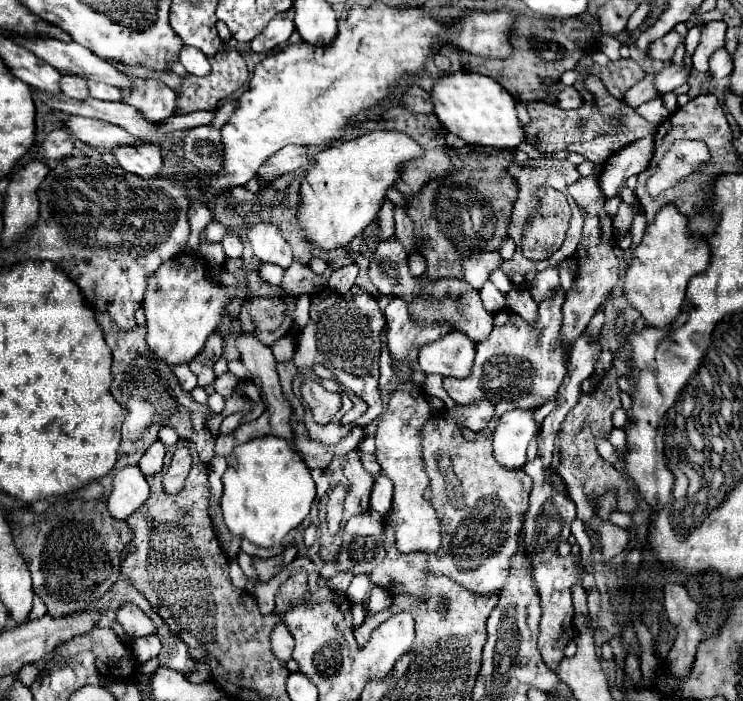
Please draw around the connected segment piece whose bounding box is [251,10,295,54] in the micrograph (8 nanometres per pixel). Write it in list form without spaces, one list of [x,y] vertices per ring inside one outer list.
[[[287,10],[285,14],[273,18],[273,22],[269,22],[269,26],[261,34],[257,34],[257,38],[251,40],[251,50],[257,54],[267,54],[283,42],[287,42],[293,30],[293,10]]]

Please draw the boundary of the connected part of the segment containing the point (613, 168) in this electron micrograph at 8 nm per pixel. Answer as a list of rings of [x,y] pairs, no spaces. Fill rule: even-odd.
[[[653,138],[637,140],[615,152],[599,176],[599,186],[605,198],[617,196],[629,176],[647,170],[651,158],[653,158]]]

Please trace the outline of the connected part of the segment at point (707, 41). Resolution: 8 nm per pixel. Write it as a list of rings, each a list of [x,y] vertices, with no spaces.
[[[723,20],[719,22],[707,22],[703,28],[703,36],[701,42],[693,54],[693,68],[699,72],[707,72],[709,68],[709,58],[721,50],[721,46],[725,46],[725,30],[727,24]]]

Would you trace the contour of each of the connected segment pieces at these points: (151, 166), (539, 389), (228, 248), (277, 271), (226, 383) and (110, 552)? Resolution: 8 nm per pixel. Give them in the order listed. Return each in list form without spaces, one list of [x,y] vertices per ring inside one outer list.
[[[145,142],[145,146],[137,148],[127,148],[121,146],[113,150],[119,166],[139,178],[159,178],[163,172],[163,162],[161,162],[161,148]]]
[[[563,288],[549,302],[539,304],[539,320],[529,326],[521,322],[521,318],[513,310],[501,310],[495,314],[495,326],[489,338],[477,342],[475,346],[475,364],[467,378],[443,378],[445,392],[459,404],[469,406],[479,400],[489,400],[495,404],[495,416],[491,426],[485,432],[471,432],[471,440],[491,438],[493,424],[499,420],[501,414],[515,410],[515,408],[539,408],[547,400],[555,398],[567,368],[565,368],[565,352],[559,342],[559,328],[561,328],[561,306],[565,302]]]
[[[227,232],[227,234],[223,236],[221,246],[223,246],[223,250],[225,250],[227,258],[241,258],[243,244],[241,244],[241,240],[239,240],[239,238],[237,238],[233,232]]]
[[[261,264],[259,266],[259,274],[265,282],[269,284],[279,284],[283,280],[283,274],[285,274],[285,268],[281,266],[275,266],[275,264]]]
[[[225,372],[225,374],[221,374],[217,380],[215,380],[215,390],[219,392],[219,394],[223,394],[223,396],[231,396],[233,394],[233,390],[237,388],[237,384],[239,384],[239,378],[235,376],[235,374],[231,374],[231,372]]]
[[[71,500],[71,502],[57,502],[49,506],[45,512],[35,514],[27,508],[19,512],[9,512],[9,520],[13,522],[13,536],[15,544],[31,570],[33,578],[33,592],[45,602],[47,614],[67,616],[79,610],[85,610],[89,604],[99,600],[119,578],[121,566],[119,558],[123,548],[131,542],[131,530],[123,520],[115,520],[107,510],[103,500]]]

